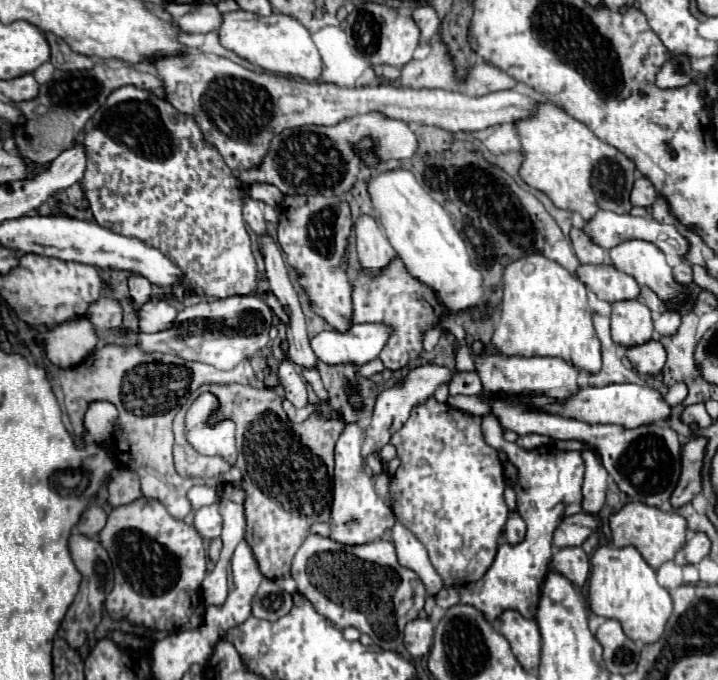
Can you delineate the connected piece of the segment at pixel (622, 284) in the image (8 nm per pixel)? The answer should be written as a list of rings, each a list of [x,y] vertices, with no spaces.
[[[598,264],[598,266],[578,266],[574,270],[574,276],[592,290],[600,300],[606,302],[618,302],[618,300],[634,300],[640,294],[638,282],[616,270],[614,266]]]

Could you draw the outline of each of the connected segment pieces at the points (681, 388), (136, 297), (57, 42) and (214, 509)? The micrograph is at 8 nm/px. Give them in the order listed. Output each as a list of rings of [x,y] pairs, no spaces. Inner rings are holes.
[[[674,384],[666,394],[664,394],[664,402],[670,406],[680,404],[686,398],[686,386],[684,384]]]
[[[132,274],[128,278],[128,286],[130,286],[130,298],[134,300],[136,306],[142,306],[144,302],[150,300],[150,290],[152,290],[152,284],[142,278],[140,274]]]
[[[48,32],[46,40],[48,40],[50,50],[52,50],[50,62],[56,68],[60,68],[60,70],[88,70],[88,68],[94,66],[94,58],[78,54],[78,52],[72,52],[70,46],[62,38],[58,38],[58,36]]]
[[[218,504],[204,506],[204,508],[196,510],[196,514],[194,514],[194,528],[206,540],[218,538],[220,532],[222,532],[222,516],[218,512]]]

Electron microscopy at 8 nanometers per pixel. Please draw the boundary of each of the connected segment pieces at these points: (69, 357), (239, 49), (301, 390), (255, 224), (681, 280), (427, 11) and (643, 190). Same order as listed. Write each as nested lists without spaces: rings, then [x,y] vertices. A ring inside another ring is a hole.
[[[78,318],[74,322],[62,322],[44,334],[38,334],[36,342],[44,346],[46,356],[52,364],[60,368],[72,368],[94,350],[98,336],[86,318]]]
[[[246,10],[226,12],[222,14],[222,26],[218,28],[218,36],[224,48],[236,52],[240,58],[246,58],[250,64],[264,68],[266,72],[296,76],[310,82],[320,76],[322,60],[310,38],[310,32],[292,16],[286,14],[258,16]]]
[[[282,360],[280,362],[280,382],[284,386],[284,396],[296,406],[296,408],[304,408],[308,404],[308,390],[306,390],[306,382],[304,378],[298,374],[298,370],[294,368],[294,364],[290,360]]]
[[[250,196],[246,198],[246,204],[244,204],[244,220],[248,222],[248,226],[252,228],[256,236],[266,234],[266,220],[262,216],[262,204],[258,200],[252,200]]]
[[[680,262],[672,268],[672,274],[674,274],[674,280],[678,284],[690,284],[692,282],[692,268],[686,264],[686,262]]]
[[[420,6],[412,12],[412,18],[414,18],[414,22],[422,34],[420,44],[430,44],[432,38],[438,34],[438,28],[440,28],[440,20],[438,20],[436,12],[430,6]]]
[[[638,178],[634,182],[634,188],[630,192],[632,206],[646,206],[648,208],[656,198],[658,198],[658,192],[648,178]]]

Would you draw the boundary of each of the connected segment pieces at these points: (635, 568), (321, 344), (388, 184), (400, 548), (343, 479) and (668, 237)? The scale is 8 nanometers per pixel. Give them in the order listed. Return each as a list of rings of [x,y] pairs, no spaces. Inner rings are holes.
[[[600,546],[592,560],[590,570],[590,586],[588,586],[588,602],[590,610],[604,618],[614,618],[622,624],[624,634],[634,642],[658,642],[662,636],[666,622],[672,614],[672,598],[656,580],[656,572],[646,564],[640,552],[632,546],[614,548]]]
[[[352,324],[350,330],[324,330],[310,338],[310,346],[324,364],[356,364],[374,360],[384,348],[390,328],[384,324]]]
[[[394,168],[374,174],[368,180],[368,194],[392,248],[408,272],[430,286],[452,314],[486,302],[482,296],[482,276],[472,266],[466,244],[456,232],[450,214],[418,184],[410,170]]]
[[[396,524],[392,528],[392,538],[394,538],[394,546],[396,546],[396,554],[398,554],[398,562],[410,570],[414,570],[420,580],[426,586],[428,596],[436,596],[442,590],[442,578],[438,576],[438,572],[434,570],[434,566],[428,560],[428,552],[422,546],[422,542],[402,524]]]
[[[356,422],[346,424],[336,442],[336,452],[334,452],[336,472],[334,472],[334,504],[332,504],[332,520],[330,520],[332,526],[330,538],[352,546],[380,540],[384,530],[392,528],[396,522],[390,504],[380,496],[376,496],[370,474],[364,468],[364,460],[360,456],[362,438],[364,438],[364,430]]]
[[[598,210],[598,214],[594,214],[594,218],[590,218],[586,224],[584,224],[584,232],[586,236],[602,246],[602,248],[614,248],[618,246],[620,242],[626,242],[626,240],[646,240],[646,242],[652,242],[654,246],[658,246],[666,256],[678,256],[678,258],[684,258],[684,254],[688,252],[688,242],[680,236],[680,232],[672,226],[672,224],[660,224],[656,222],[654,218],[638,218],[638,216],[632,216],[632,214],[616,214],[616,212],[610,212],[610,210]]]

